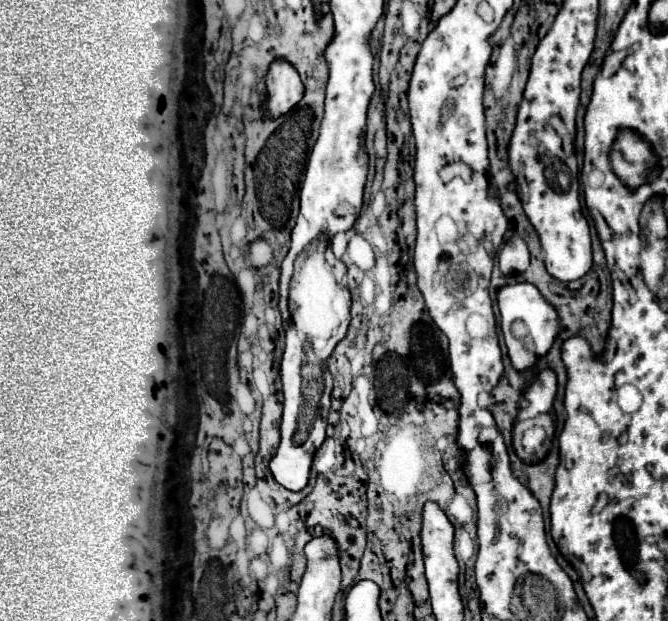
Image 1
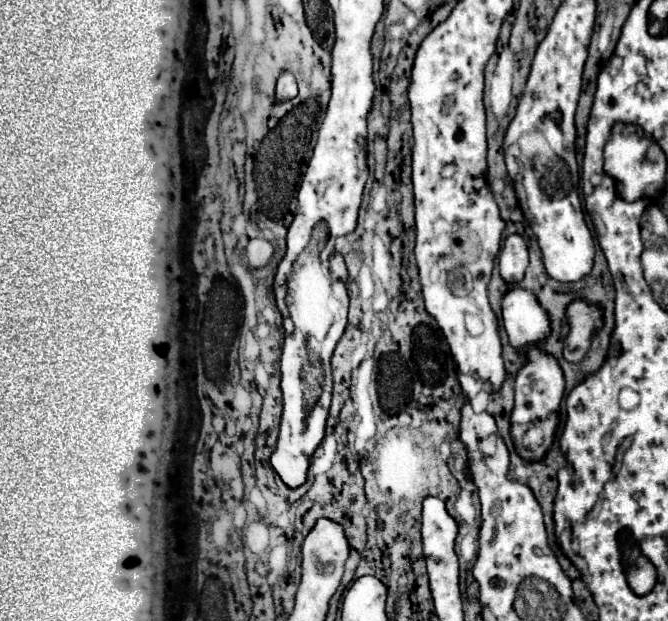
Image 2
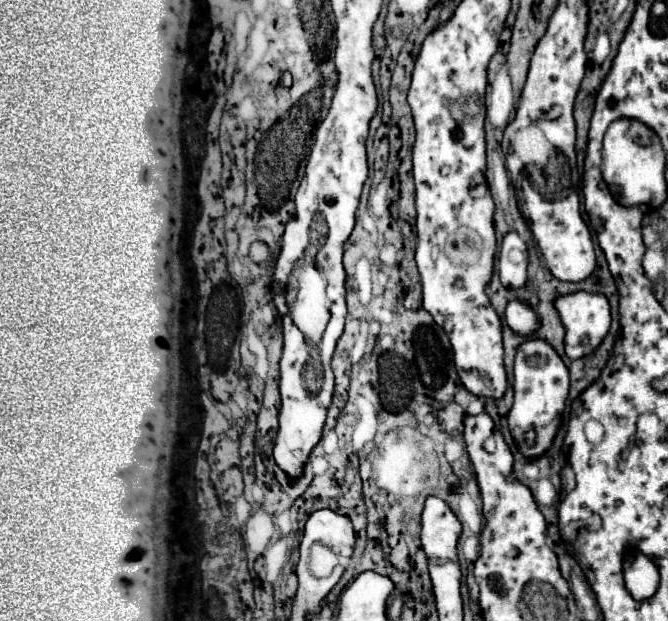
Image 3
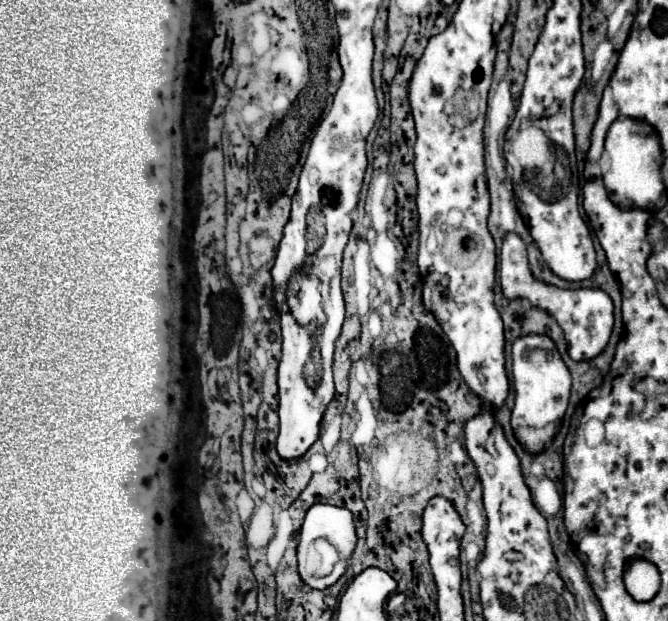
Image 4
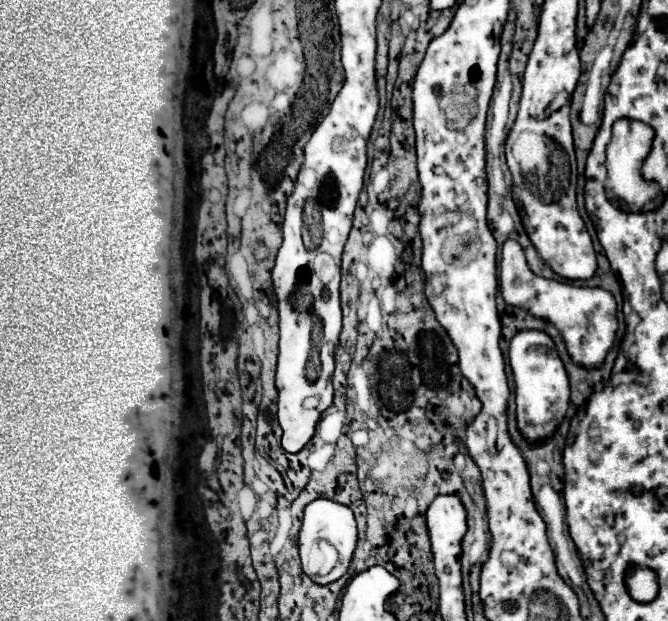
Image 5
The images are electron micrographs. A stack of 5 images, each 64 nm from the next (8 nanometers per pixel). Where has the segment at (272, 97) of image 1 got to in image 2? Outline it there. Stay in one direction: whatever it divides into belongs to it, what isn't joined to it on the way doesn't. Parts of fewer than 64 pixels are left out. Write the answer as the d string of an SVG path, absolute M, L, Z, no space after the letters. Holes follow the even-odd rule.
M282 72L280 78L278 78L278 84L276 84L276 98L278 98L278 100L288 100L288 98L292 98L294 94L298 94L294 76L292 76L290 72Z

